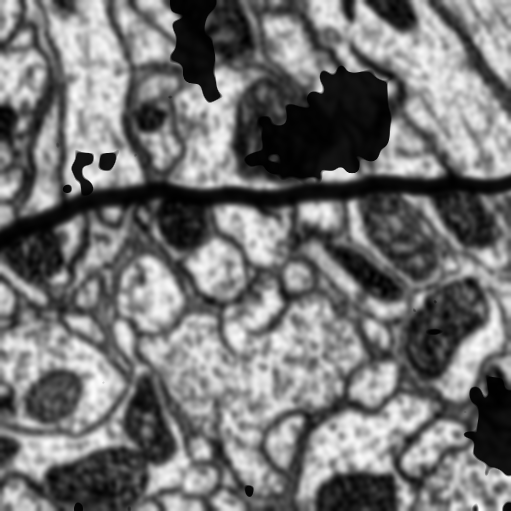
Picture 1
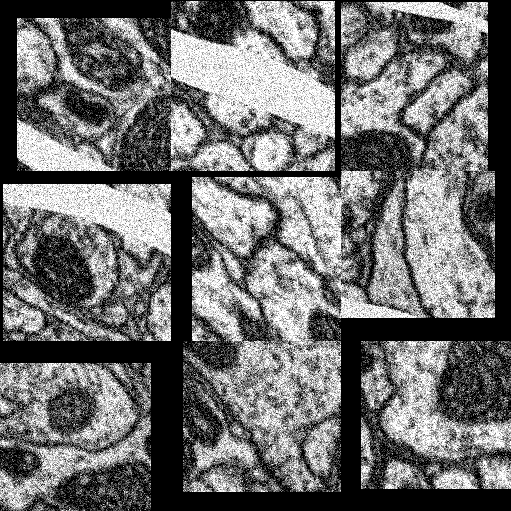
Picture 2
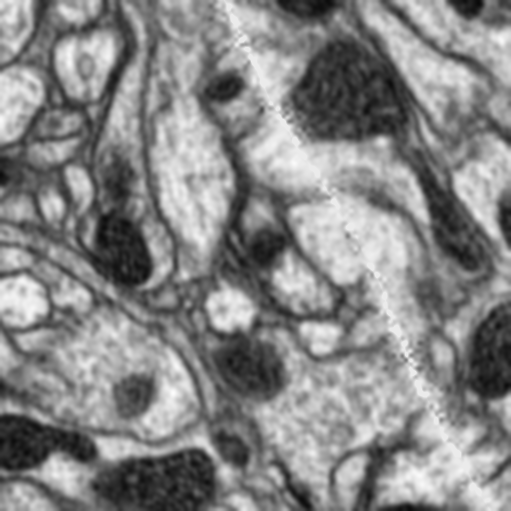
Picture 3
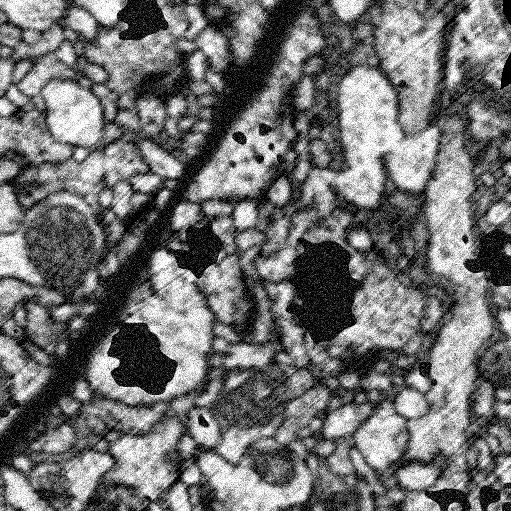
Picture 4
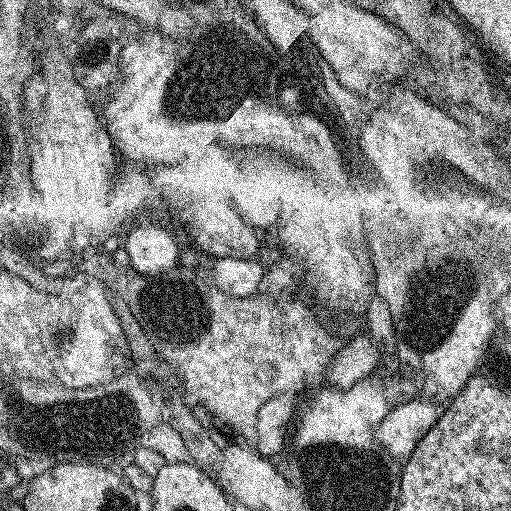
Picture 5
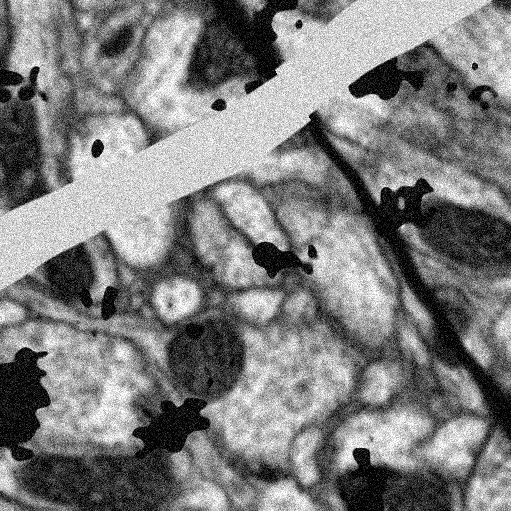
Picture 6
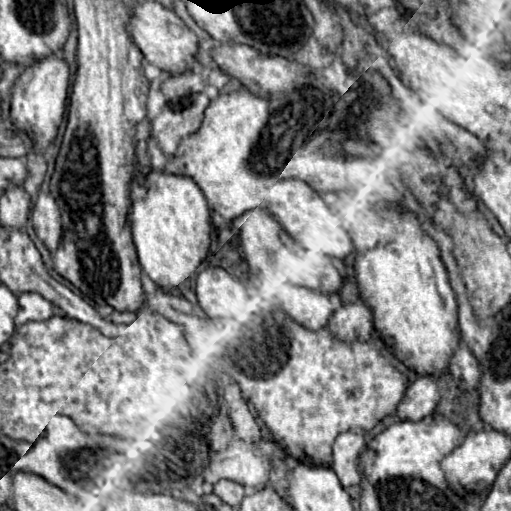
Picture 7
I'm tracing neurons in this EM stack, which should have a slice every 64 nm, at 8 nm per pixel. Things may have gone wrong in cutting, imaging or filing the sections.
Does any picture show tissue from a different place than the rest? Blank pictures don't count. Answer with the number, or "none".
4

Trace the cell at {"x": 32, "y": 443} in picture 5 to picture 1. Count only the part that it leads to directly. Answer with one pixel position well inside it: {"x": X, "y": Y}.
{"x": 141, "y": 450}

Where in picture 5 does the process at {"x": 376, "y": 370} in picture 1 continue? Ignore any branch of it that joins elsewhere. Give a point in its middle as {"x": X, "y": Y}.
{"x": 356, "y": 361}

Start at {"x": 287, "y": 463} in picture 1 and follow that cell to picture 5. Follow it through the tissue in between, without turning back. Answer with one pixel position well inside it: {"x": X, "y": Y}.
{"x": 272, "y": 420}

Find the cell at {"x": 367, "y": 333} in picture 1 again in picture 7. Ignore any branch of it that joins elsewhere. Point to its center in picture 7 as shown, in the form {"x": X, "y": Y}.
{"x": 466, "y": 370}

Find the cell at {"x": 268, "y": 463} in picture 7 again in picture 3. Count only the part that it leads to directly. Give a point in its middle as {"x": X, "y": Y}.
{"x": 248, "y": 509}

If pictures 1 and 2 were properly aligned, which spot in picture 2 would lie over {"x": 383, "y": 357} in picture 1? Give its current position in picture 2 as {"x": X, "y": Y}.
{"x": 386, "y": 21}

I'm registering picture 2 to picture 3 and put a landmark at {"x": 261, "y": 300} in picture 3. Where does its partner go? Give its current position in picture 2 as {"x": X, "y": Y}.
{"x": 200, "y": 121}

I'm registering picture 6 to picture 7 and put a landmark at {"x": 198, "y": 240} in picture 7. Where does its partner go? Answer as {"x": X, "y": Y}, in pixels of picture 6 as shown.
{"x": 174, "y": 217}

